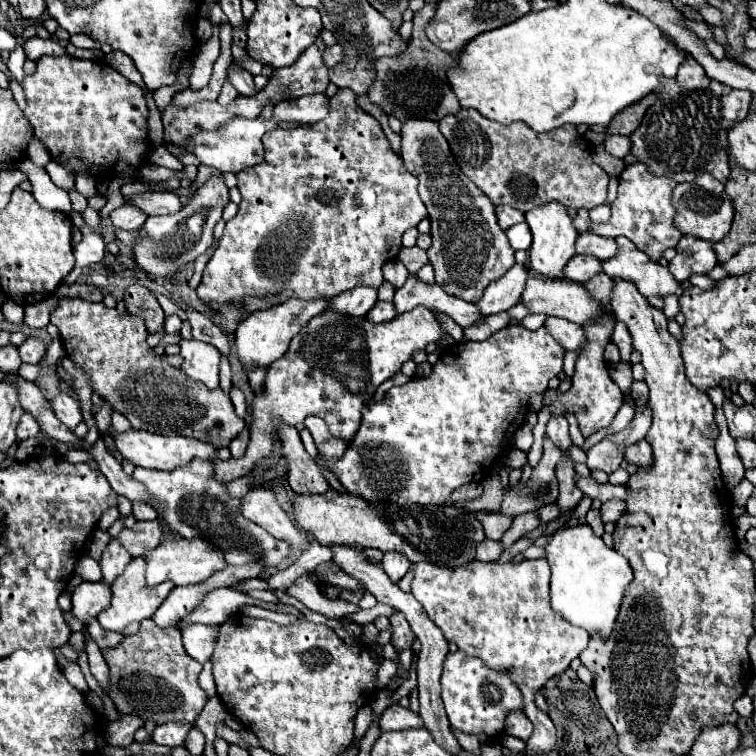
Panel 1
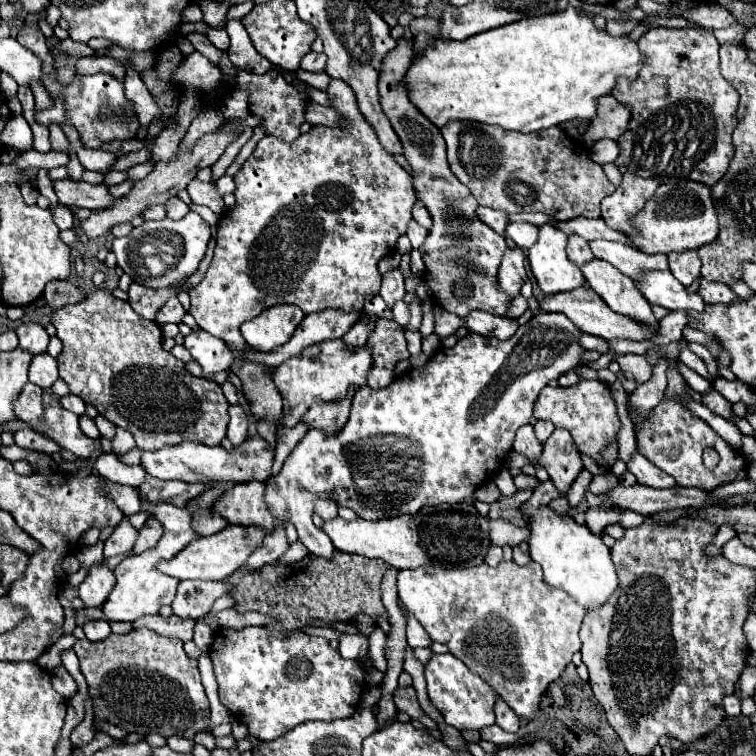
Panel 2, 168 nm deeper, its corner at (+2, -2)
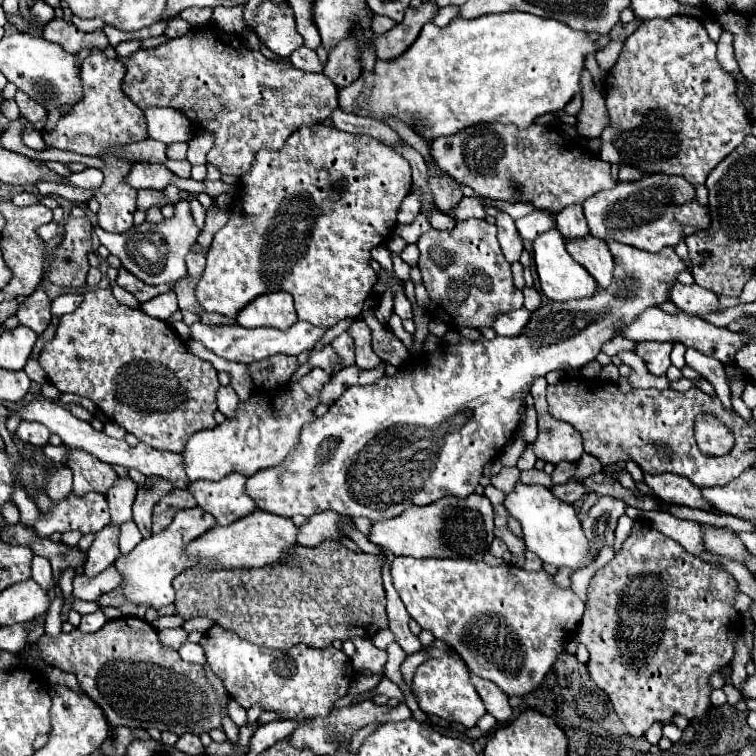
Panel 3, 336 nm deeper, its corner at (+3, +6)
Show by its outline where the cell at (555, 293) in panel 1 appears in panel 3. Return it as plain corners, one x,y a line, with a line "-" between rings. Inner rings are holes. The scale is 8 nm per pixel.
650,306
648,310
644,310
634,322
630,322
628,326
622,326
620,336
634,340
634,342
644,342
644,340
660,340
660,342
682,342
684,346
692,346
696,350
700,350
706,356
712,356
716,360
720,360
722,364
730,364
734,362
734,354
742,348
742,344
746,342
746,338
738,332
730,332
726,328
716,328
712,324
708,324
704,318
686,314
686,312
678,312
678,314
666,314
662,312
658,306

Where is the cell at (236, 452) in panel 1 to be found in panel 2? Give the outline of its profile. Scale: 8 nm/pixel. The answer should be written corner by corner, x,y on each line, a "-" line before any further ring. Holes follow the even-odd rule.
233,404
229,406
229,426
227,426
227,438
233,446
239,446
247,438
247,414
243,406

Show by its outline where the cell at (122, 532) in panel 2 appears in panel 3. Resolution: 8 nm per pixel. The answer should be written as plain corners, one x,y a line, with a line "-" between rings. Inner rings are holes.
120,478
116,486
110,488
106,494
108,506
110,506
110,516
112,516
112,526
122,526
124,522
132,520
132,502
136,496
136,482
128,478

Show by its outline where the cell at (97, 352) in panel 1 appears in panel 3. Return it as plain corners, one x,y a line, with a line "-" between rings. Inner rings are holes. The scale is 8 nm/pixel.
110,288
86,290
82,298
82,304
74,312
60,318
54,340
48,342
40,354
40,364
48,380
60,392
90,398
108,420
124,426
140,442
168,452
182,452
194,432
216,426
214,412
218,410
216,390
220,382
210,362
190,354
168,322
144,314
140,308
120,304

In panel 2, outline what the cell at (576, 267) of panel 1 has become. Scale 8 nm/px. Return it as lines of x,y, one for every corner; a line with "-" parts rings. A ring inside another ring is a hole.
577,234
569,236
569,242
567,242
567,256
571,262
575,262
577,266
583,266
585,262
591,262
593,260
593,252
589,248
589,242

